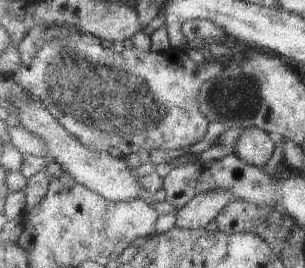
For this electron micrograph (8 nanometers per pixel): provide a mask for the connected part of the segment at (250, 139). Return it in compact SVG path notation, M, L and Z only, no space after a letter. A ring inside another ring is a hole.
M261 128L247 129L235 145L235 154L250 164L264 168L275 156L275 142Z

